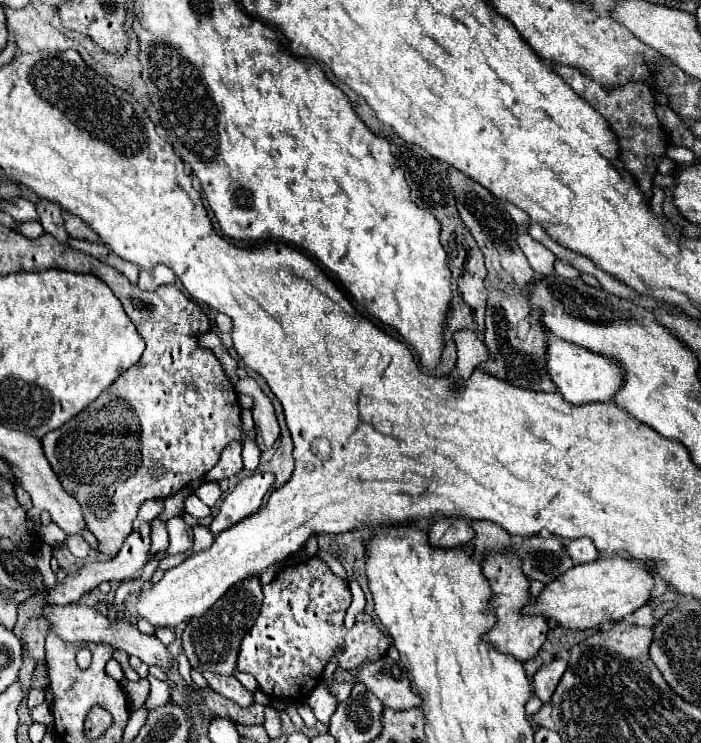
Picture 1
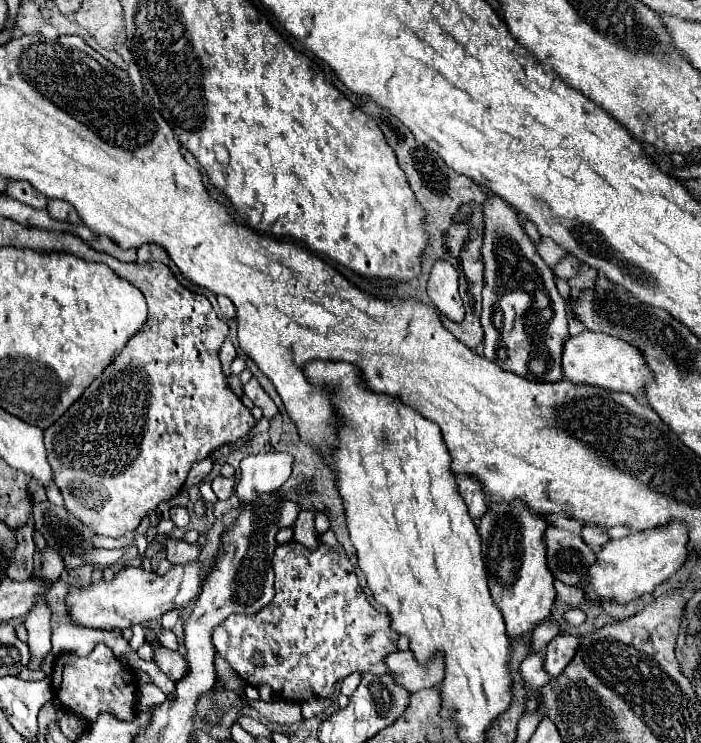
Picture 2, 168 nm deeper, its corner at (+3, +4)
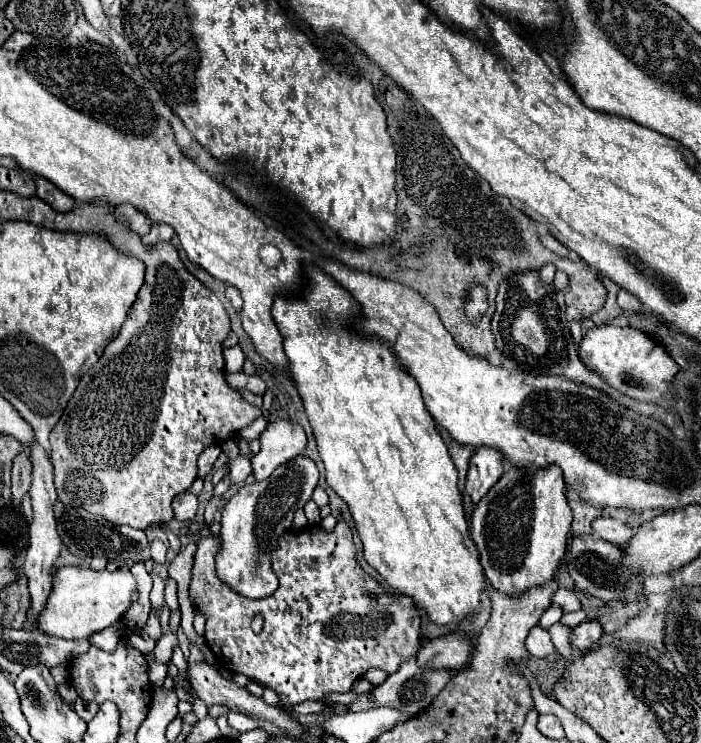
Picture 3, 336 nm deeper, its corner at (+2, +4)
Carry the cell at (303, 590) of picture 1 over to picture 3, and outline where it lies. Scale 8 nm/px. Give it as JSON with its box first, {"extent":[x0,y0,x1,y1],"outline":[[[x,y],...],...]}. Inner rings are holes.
{"extent":[191,522,419,708],"outline":[[[337,522],[333,532],[325,532],[321,526],[317,526],[317,532],[313,530],[313,534],[309,528],[285,532],[279,538],[277,552],[273,554],[273,570],[279,578],[279,588],[273,596],[263,600],[243,598],[217,580],[213,572],[217,552],[219,540],[211,536],[203,538],[193,564],[191,598],[207,616],[205,640],[221,666],[275,690],[285,708],[305,700],[321,700],[329,692],[345,694],[369,668],[393,674],[399,670],[401,662],[415,656],[419,650],[419,612],[413,608],[409,598],[385,594],[385,590],[361,570],[355,560],[353,534],[345,522]],[[257,614],[263,616],[263,630],[259,634],[251,628]]]}

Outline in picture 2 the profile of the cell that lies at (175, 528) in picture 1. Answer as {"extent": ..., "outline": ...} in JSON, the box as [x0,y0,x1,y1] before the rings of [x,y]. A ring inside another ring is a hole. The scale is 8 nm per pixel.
{"extent":[170,506,190,528],"outline":[[[182,506],[170,508],[170,518],[172,518],[172,522],[174,522],[178,528],[188,526],[188,522],[190,522],[190,514],[188,514],[188,510],[182,508]]]}

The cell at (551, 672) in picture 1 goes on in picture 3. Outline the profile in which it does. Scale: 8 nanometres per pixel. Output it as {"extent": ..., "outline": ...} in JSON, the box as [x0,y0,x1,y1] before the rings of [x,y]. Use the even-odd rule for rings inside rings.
{"extent":[571,620,603,652],"outline":[[[585,620],[571,630],[571,646],[581,650],[581,652],[587,652],[593,644],[597,644],[601,634],[603,632],[601,632],[601,626],[597,622],[587,622]]]}

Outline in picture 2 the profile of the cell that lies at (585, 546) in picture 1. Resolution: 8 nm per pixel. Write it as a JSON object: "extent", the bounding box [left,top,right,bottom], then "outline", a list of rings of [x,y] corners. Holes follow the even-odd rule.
{"extent":[582,526,610,550],"outline":[[[586,526],[586,528],[582,530],[582,538],[584,538],[584,542],[588,542],[588,546],[592,546],[594,550],[600,550],[600,548],[610,540],[608,534],[606,534],[606,530],[600,528],[600,526]]]}

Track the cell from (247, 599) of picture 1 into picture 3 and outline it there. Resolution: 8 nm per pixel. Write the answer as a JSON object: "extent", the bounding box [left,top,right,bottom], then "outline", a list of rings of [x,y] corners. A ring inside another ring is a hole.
{"extent":[215,456,319,600],"outline":[[[299,456],[277,468],[267,480],[243,486],[229,500],[221,518],[221,550],[215,558],[215,574],[223,584],[251,600],[267,598],[277,590],[271,554],[277,546],[277,538],[291,528],[293,514],[311,500],[317,480],[319,472],[315,462],[307,456]]]}

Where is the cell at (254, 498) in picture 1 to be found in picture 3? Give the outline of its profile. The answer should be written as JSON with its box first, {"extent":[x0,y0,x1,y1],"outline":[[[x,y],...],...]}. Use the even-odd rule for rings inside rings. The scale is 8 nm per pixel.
{"extent":[251,420,307,480],"outline":[[[277,420],[265,428],[265,432],[259,436],[259,442],[261,450],[251,458],[251,466],[255,480],[265,480],[281,464],[305,454],[307,438],[301,426]]]}

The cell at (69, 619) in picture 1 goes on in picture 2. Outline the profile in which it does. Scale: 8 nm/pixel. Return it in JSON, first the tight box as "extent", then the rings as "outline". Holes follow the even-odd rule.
{"extent":[152,642,188,682],"outline":[[[152,642],[152,648],[154,648],[154,660],[158,662],[160,670],[174,682],[182,680],[186,674],[188,674],[188,662],[182,654],[178,652],[172,652],[164,646],[160,646],[158,642]]]}

